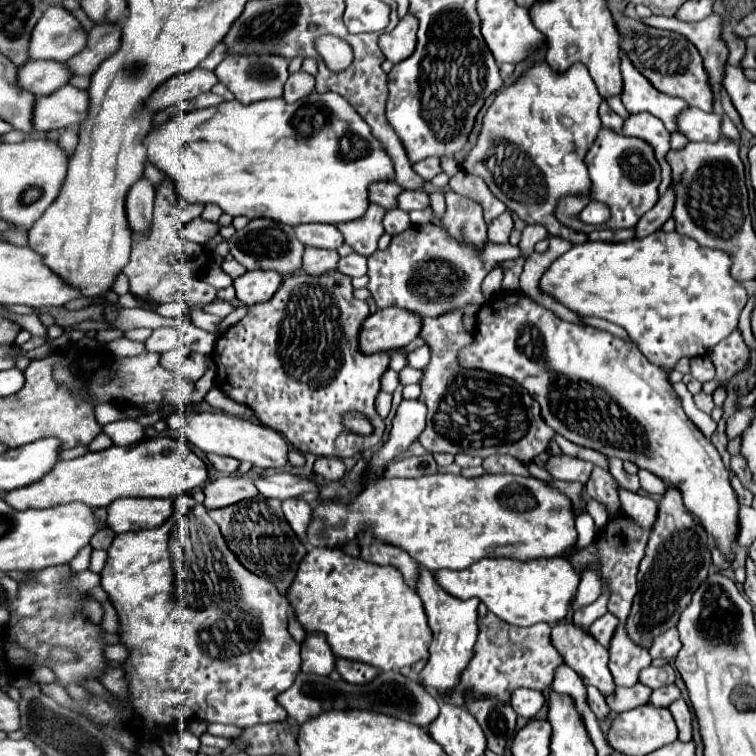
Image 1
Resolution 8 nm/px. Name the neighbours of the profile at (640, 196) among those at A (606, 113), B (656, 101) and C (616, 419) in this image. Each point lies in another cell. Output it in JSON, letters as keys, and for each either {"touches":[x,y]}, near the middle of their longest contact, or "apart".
{"A":{"touches":[611,130]},"B":"apart","C":"apart"}

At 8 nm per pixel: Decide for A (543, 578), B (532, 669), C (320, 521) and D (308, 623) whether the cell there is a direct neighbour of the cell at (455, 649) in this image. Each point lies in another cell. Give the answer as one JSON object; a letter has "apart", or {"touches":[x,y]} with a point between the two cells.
{"A":{"touches":[453,595]},"B":{"touches":[473,648]},"C":{"touches":[426,568]},"D":{"touches":[428,621]}}

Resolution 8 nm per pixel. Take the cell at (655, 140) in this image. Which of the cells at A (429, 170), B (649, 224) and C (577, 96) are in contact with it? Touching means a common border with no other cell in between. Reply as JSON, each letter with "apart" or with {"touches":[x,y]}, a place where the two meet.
{"A":"apart","B":{"touches":[666,189]},"C":"apart"}

